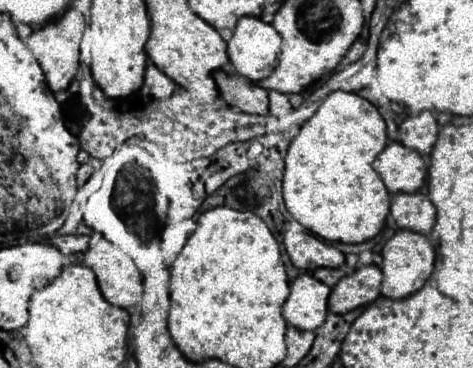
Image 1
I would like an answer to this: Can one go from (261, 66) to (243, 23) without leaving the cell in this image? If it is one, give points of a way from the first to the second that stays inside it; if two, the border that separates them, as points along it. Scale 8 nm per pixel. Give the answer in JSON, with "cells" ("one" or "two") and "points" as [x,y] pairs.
{"cells":"one","points":[[258,63],[242,37]]}

